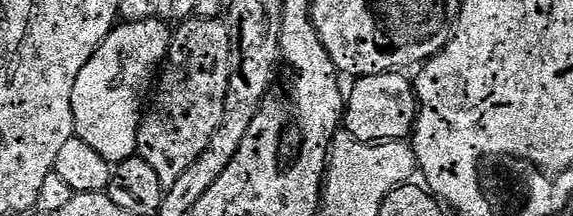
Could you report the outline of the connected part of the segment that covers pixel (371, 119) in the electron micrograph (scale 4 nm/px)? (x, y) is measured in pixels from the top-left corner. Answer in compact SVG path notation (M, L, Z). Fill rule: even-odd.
M393 70L385 74L359 77L346 107L358 114L348 114L344 127L356 140L366 143L397 142L409 139L415 129L418 101L413 81L405 73Z

